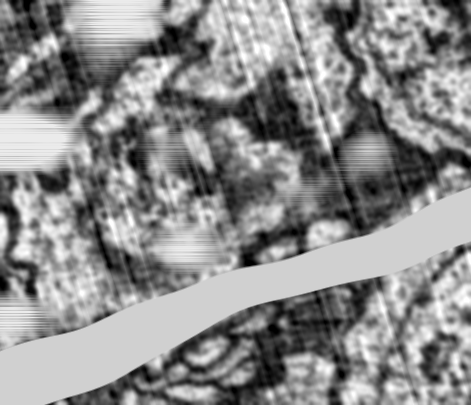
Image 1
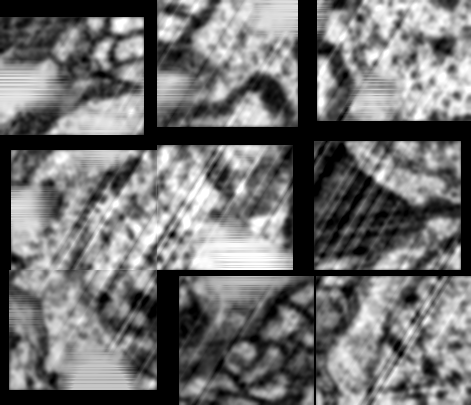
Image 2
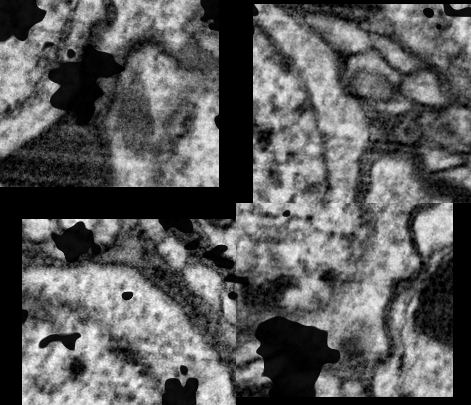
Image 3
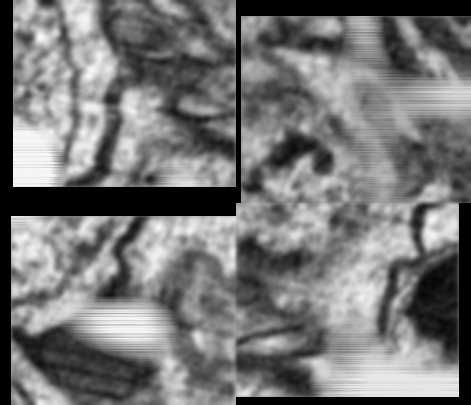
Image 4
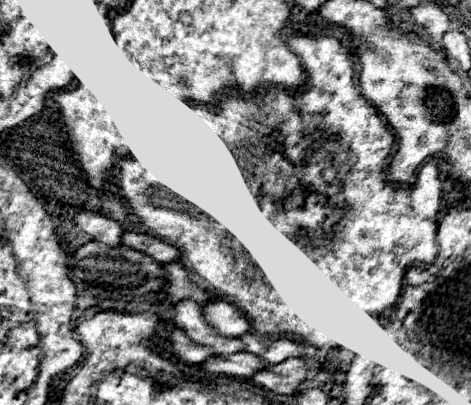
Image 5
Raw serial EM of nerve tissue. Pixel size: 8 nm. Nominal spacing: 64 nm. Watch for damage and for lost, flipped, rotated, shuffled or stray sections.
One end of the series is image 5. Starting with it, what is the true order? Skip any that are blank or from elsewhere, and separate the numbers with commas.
5, 1, 4, 2, 3

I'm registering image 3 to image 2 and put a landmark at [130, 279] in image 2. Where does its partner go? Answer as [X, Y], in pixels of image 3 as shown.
[300, 257]

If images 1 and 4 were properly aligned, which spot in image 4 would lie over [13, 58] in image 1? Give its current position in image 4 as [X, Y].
[462, 69]

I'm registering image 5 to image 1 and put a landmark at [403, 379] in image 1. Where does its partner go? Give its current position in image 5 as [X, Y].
[15, 326]

